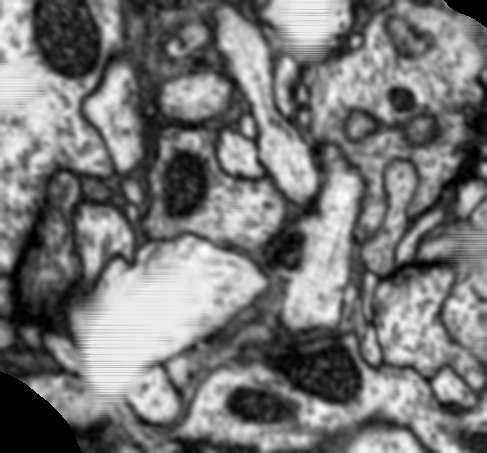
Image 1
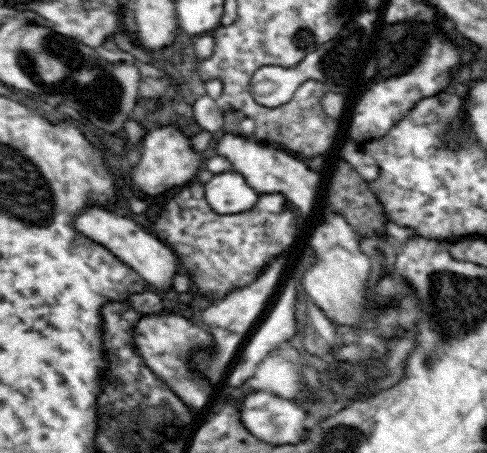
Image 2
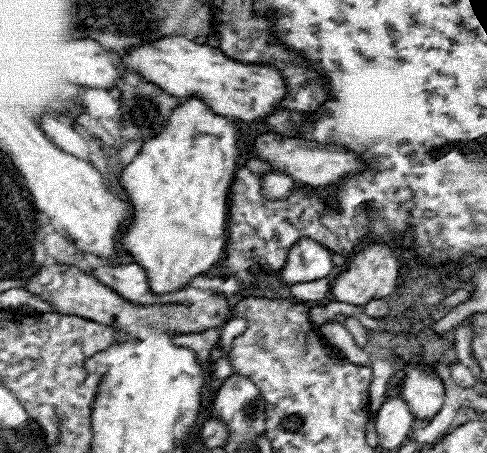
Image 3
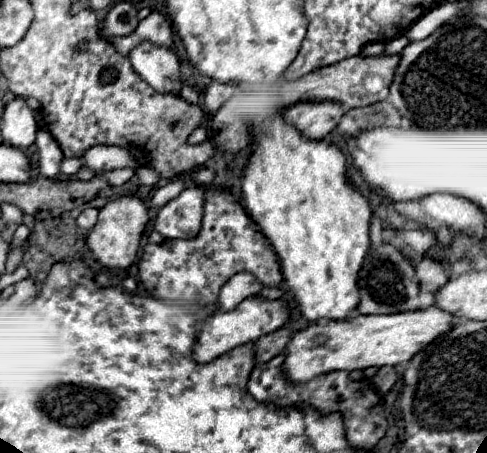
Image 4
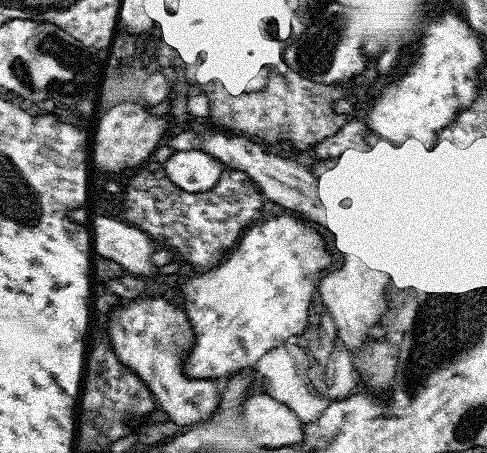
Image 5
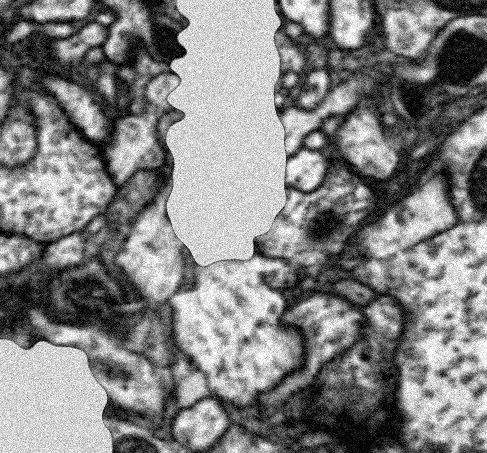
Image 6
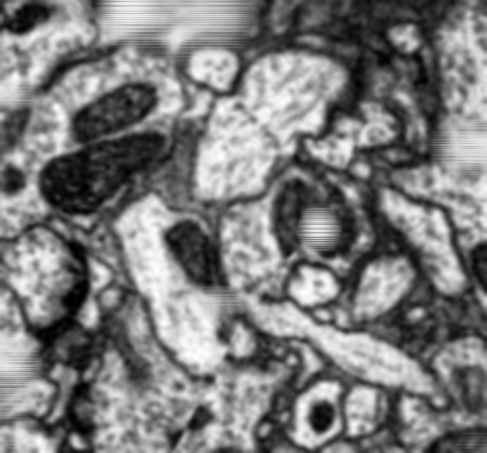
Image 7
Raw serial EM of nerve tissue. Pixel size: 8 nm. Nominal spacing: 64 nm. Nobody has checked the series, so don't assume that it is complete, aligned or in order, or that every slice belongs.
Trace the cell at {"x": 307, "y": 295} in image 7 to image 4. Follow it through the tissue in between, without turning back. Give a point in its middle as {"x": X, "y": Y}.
{"x": 182, "y": 217}

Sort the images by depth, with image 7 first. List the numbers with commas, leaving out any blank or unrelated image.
7, 1, 6, 2, 5, 3, 4

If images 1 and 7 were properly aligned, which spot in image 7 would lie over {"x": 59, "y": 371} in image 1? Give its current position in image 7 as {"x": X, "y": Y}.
{"x": 296, "y": 28}

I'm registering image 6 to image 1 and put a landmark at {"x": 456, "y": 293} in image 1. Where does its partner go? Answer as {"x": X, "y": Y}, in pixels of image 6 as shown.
{"x": 37, "y": 132}

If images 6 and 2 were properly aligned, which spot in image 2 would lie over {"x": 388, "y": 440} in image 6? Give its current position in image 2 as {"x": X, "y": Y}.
{"x": 102, "y": 441}

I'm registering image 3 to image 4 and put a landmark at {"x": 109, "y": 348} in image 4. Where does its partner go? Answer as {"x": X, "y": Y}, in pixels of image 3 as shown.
{"x": 434, "y": 188}

